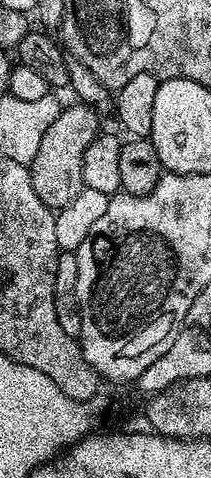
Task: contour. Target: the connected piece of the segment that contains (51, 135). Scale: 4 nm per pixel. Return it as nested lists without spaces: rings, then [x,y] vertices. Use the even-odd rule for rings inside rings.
[[[73,101],[70,107],[62,106],[55,121],[47,125],[34,160],[28,163],[31,185],[35,185],[35,193],[39,193],[39,201],[43,201],[43,205],[54,209],[66,207],[85,190],[83,155],[87,153],[87,145],[91,145],[91,141],[95,141],[95,137],[102,130],[101,119],[102,116],[93,107]]]

